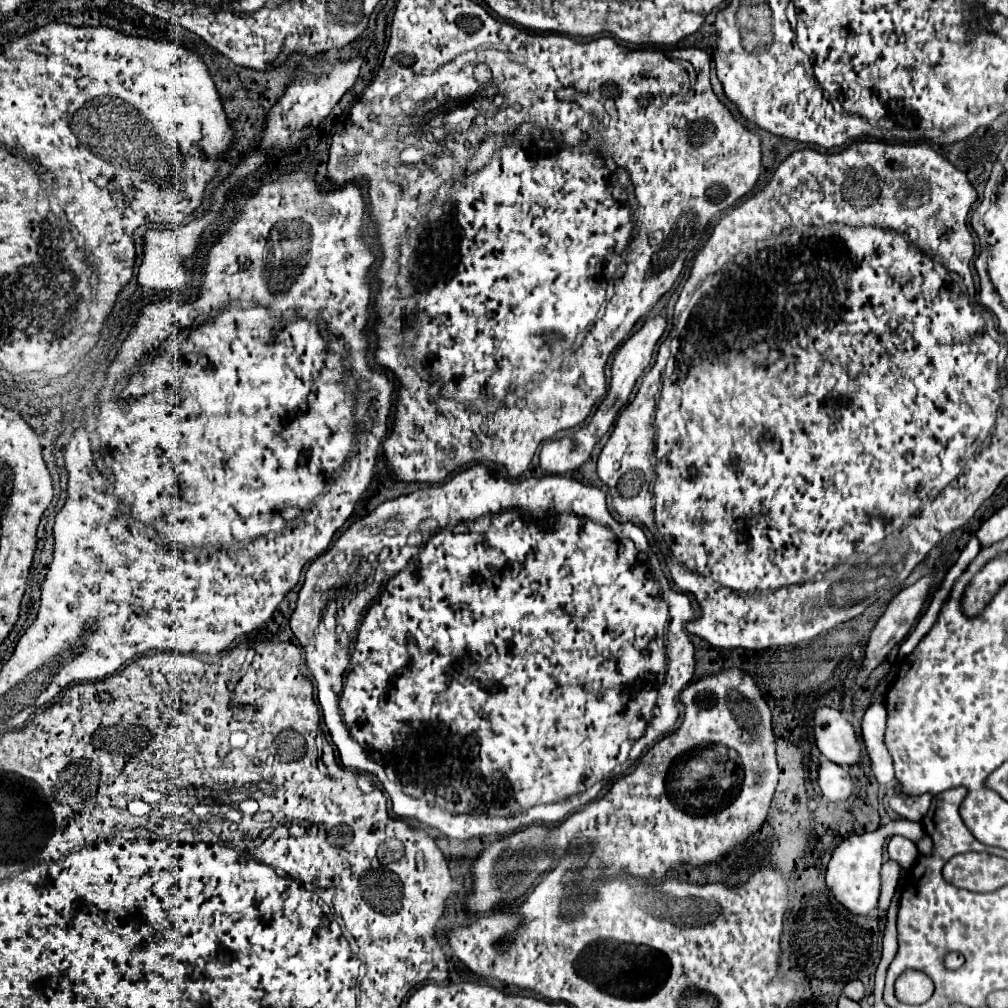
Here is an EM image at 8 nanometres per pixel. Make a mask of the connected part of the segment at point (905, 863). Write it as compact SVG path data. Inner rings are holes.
M892 836L888 842L888 854L892 860L896 860L902 866L902 872L906 872L916 864L918 848L912 840L904 836Z

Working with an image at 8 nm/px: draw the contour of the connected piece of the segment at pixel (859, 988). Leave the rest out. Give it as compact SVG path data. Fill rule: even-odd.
M854 980L850 982L846 988L844 988L844 994L856 1002L860 1002L864 998L864 984L860 980Z

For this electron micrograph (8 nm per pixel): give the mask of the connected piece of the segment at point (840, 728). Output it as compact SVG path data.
M818 708L814 714L814 734L816 746L828 760L840 766L854 766L860 762L862 748L858 736L840 710Z

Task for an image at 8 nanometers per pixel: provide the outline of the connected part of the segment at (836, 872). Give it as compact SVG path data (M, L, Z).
M870 832L862 836L850 836L832 854L832 860L826 870L826 884L832 890L834 898L854 914L870 914L878 908L882 888L880 868L884 842L886 838L870 838Z

